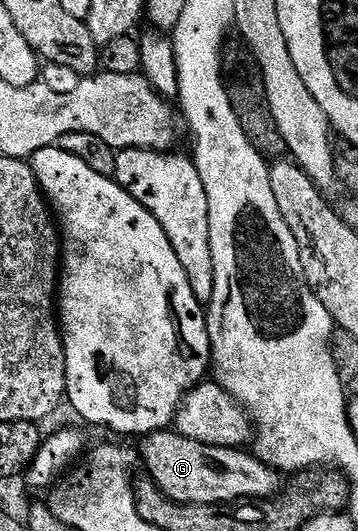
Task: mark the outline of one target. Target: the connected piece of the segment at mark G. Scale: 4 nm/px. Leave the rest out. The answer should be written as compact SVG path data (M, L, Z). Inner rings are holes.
M175 430L151 432L139 443L138 456L148 471L147 479L153 480L168 500L179 504L255 502L270 500L282 491L281 473L244 448L206 446L206 442L194 442Z

